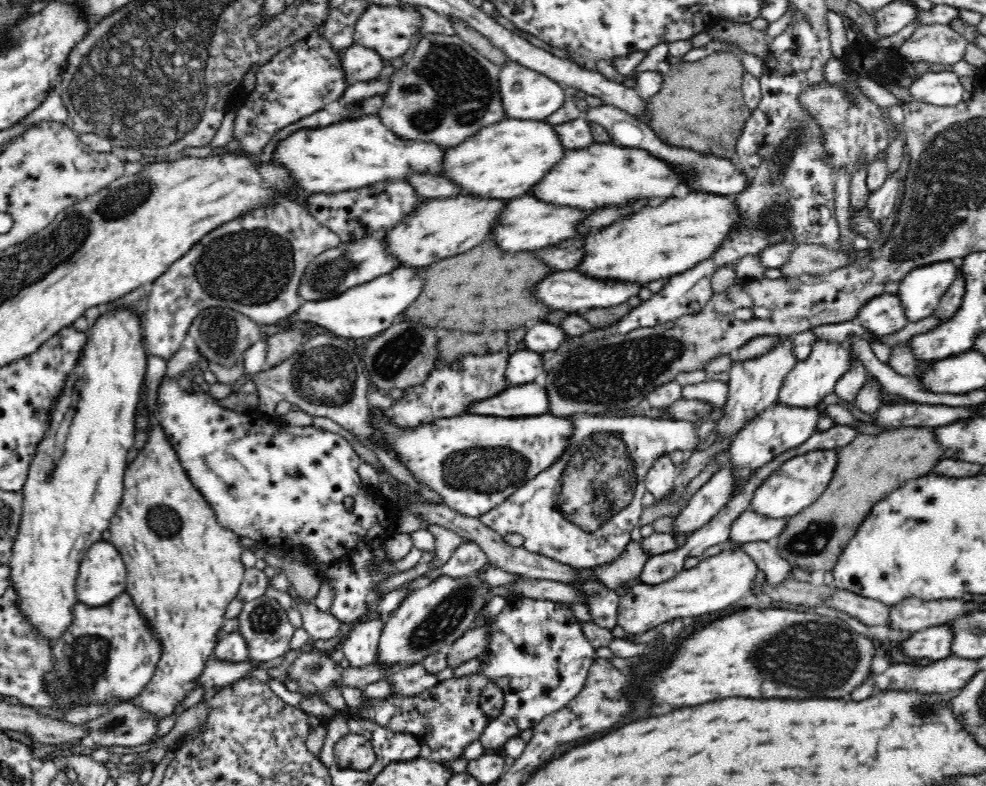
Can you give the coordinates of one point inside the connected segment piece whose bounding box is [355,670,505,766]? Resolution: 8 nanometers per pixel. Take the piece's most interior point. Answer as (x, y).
(449, 716)

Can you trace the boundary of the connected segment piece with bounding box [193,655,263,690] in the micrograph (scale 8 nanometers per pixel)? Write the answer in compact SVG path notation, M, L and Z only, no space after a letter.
M215 655L210 656L210 659L204 664L204 670L200 670L200 676L198 676L198 679L195 681L195 688L193 690L196 688L210 690L215 687L223 689L228 685L232 685L234 682L246 679L245 676L249 672L252 672L252 670L260 668L261 663L263 662L256 662L256 660L251 659L242 660L242 662L230 662L229 660L220 660Z

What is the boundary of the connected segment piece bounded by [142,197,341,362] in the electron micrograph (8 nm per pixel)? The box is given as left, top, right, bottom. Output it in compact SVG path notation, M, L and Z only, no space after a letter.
M282 197L272 208L260 208L212 230L164 274L150 284L142 314L146 353L168 362L182 347L192 321L210 307L235 310L260 324L274 324L296 312L307 300L299 295L306 268L324 251L336 248L340 238L314 219L295 199Z

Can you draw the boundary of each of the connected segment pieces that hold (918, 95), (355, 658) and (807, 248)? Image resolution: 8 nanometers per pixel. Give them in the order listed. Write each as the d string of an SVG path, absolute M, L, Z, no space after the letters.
M934 70L921 74L909 90L916 101L936 106L956 106L964 101L964 87L954 71Z
M372 616L352 625L348 636L340 643L350 667L360 668L376 662L383 626L379 616Z
M802 244L793 250L787 264L780 268L780 275L785 278L824 275L848 263L844 262L839 251L828 249L824 245Z

